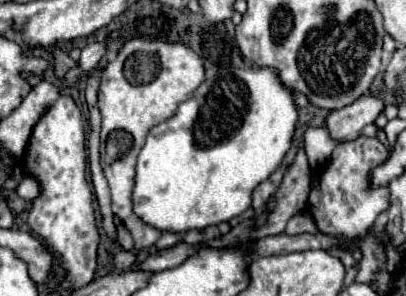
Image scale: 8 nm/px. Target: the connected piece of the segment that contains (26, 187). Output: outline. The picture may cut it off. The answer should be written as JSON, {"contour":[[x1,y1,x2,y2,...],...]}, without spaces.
{"contour":[[30,177,30,179,24,179,24,181,18,185,16,193,18,193,18,197,32,201,32,199,34,199,34,197,40,193,40,187,38,187,36,179,32,179,32,177]]}

